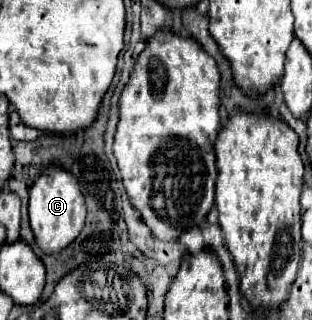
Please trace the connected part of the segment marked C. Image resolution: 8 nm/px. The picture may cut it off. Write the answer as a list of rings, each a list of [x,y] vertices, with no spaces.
[[[44,168],[40,178],[30,188],[28,212],[30,212],[30,226],[40,250],[44,254],[62,252],[68,244],[72,244],[78,238],[86,220],[86,204],[78,180],[66,170]]]

